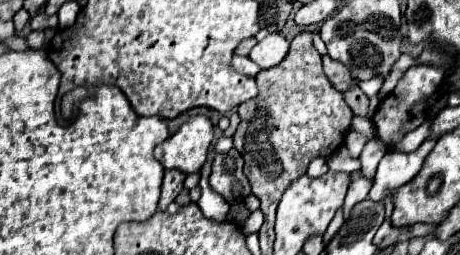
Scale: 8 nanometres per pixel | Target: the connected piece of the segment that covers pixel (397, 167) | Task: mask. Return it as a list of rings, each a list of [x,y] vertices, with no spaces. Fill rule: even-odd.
[[[429,136],[429,140],[425,140],[419,146],[419,150],[409,152],[409,154],[403,154],[403,152],[385,154],[383,160],[379,162],[375,184],[369,192],[369,198],[375,202],[385,202],[387,218],[393,212],[393,192],[397,192],[397,188],[407,184],[407,180],[411,180],[411,176],[417,176],[427,152],[435,144],[437,142],[431,142],[431,136]]]

